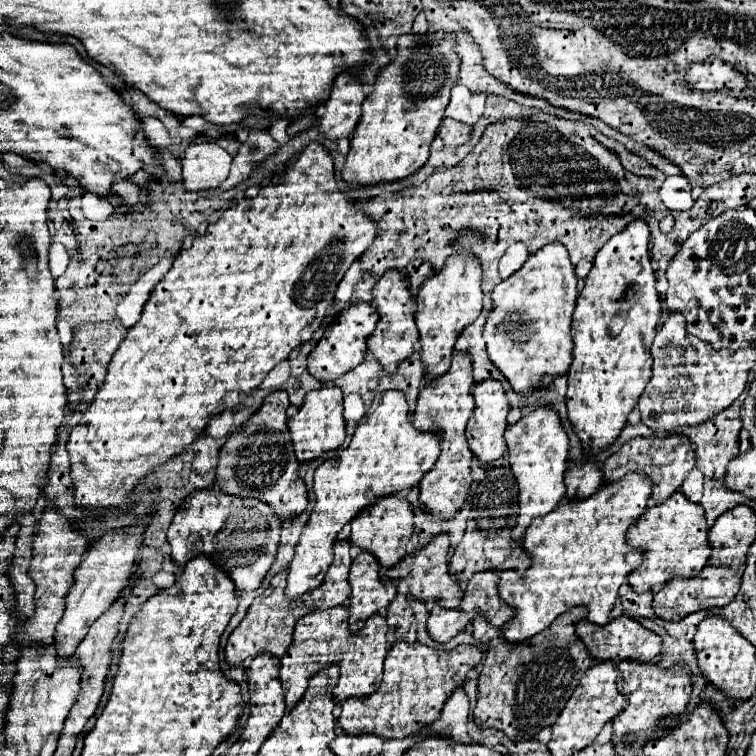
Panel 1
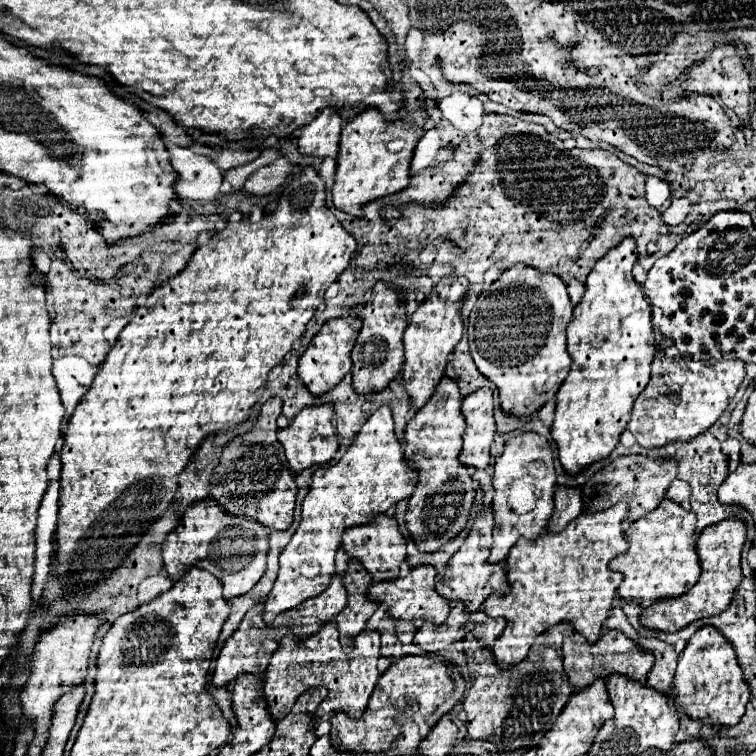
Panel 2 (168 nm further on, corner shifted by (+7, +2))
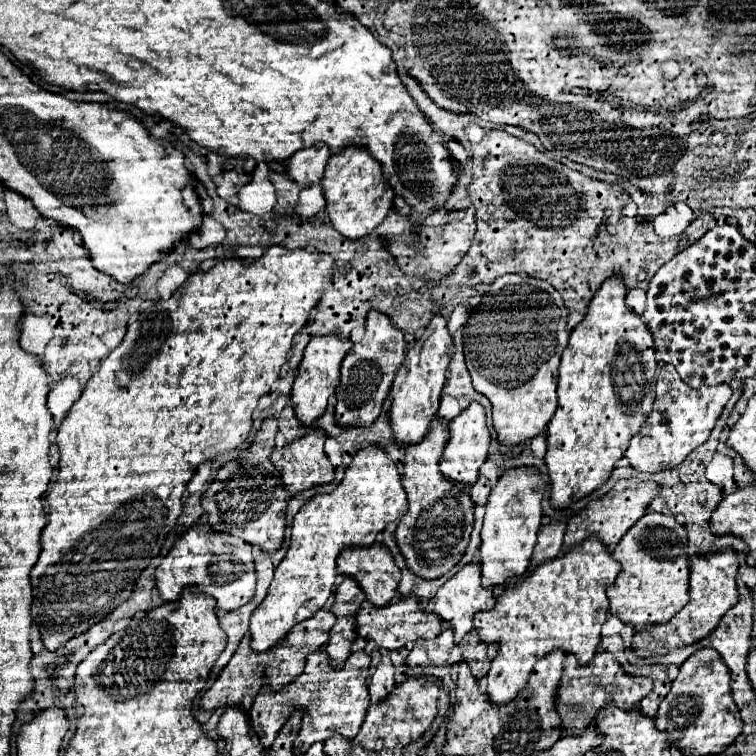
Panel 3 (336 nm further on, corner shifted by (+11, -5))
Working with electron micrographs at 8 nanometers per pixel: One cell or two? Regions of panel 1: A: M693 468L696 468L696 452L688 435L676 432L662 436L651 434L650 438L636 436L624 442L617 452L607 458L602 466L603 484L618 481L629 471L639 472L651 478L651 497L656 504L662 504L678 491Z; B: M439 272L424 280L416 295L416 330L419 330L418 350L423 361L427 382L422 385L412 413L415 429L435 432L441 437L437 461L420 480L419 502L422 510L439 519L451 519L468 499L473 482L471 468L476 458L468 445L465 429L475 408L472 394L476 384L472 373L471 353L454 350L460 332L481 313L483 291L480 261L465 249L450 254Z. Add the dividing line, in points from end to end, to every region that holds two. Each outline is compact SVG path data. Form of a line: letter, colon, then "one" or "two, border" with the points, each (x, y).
A: one
B: two, border (454, 350), (451, 354), (451, 363), (448, 370), (427, 380)

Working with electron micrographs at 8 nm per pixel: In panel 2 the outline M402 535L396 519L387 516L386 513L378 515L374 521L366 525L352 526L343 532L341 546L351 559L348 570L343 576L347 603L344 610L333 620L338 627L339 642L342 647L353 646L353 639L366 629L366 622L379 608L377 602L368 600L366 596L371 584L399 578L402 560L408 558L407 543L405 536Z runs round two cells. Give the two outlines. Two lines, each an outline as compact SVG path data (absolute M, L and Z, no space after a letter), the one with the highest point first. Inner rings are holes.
M386 513L366 525L352 526L343 532L342 548L350 559L356 560L372 576L373 583L392 581L399 578L402 560L408 558L405 536L400 533L398 523L393 516Z
M351 559L343 580L347 603L333 622L338 627L340 645L347 648L353 646L353 639L366 629L366 622L377 611L379 604L366 596L373 581L360 562Z

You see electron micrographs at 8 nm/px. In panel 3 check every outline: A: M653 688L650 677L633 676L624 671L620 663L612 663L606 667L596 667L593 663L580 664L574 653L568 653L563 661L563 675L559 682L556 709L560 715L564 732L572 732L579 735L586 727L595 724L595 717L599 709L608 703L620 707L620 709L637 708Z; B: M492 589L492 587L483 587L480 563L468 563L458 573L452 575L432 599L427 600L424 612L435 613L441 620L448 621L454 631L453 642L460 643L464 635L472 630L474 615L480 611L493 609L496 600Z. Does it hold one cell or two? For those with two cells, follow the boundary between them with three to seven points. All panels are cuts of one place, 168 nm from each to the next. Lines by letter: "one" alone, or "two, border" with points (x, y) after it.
A: one
B: one

